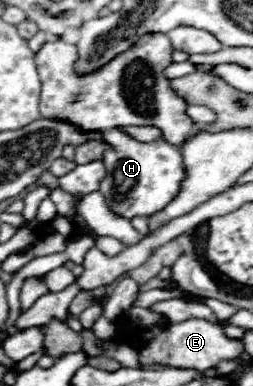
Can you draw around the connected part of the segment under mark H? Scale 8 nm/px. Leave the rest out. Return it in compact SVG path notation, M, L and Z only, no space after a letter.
M117 128L103 134L103 140L113 148L105 152L103 164L107 168L107 178L101 182L101 194L107 200L107 206L121 218L135 216L153 216L159 212L177 192L181 192L181 180L185 180L185 166L177 146L171 146L165 140L141 144Z

